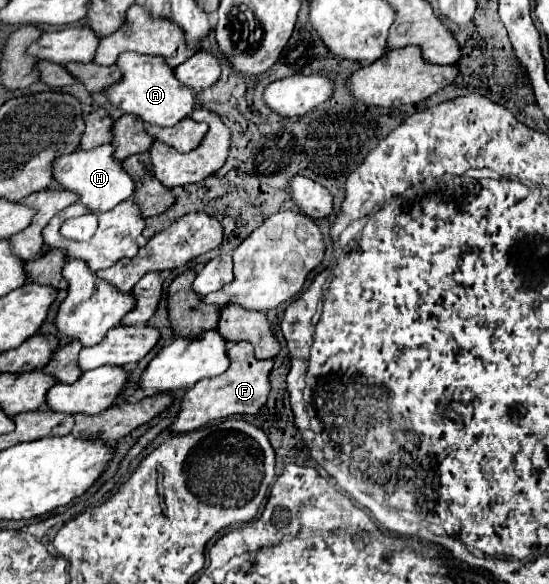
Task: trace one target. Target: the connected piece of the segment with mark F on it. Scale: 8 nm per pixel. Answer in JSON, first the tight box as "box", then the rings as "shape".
{"box":[171,342,273,434],"shape":[[[229,342],[227,344],[229,360],[231,366],[227,372],[215,376],[215,378],[205,378],[199,380],[191,390],[187,390],[183,402],[181,402],[181,412],[177,420],[171,424],[171,432],[183,434],[183,432],[193,432],[207,422],[235,416],[235,414],[257,414],[269,398],[271,384],[269,384],[269,374],[273,370],[273,360],[257,360],[255,350],[249,342]]]}

